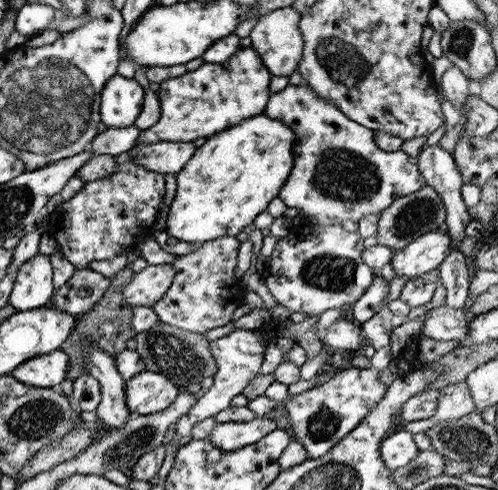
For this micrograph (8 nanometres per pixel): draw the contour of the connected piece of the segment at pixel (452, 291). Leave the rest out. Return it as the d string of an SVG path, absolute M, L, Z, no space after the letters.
M453 247L450 254L438 267L439 278L445 290L445 305L451 308L465 308L470 277L464 263L464 256Z

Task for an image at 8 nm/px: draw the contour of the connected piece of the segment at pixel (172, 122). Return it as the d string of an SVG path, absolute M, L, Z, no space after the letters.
M249 46L240 47L222 63L201 63L195 70L186 70L181 76L160 82L158 93L156 93L161 114L159 120L151 128L139 132L132 148L135 149L137 145L149 145L160 141L193 143L193 140L197 138L211 137L221 130L239 124L243 120L261 115L270 95L267 90L270 77L271 74L264 67L260 56Z

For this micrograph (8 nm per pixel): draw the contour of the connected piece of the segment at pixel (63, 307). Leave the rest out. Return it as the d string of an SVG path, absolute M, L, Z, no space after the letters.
M90 269L75 270L63 286L56 288L53 304L58 310L81 316L103 296L109 279Z

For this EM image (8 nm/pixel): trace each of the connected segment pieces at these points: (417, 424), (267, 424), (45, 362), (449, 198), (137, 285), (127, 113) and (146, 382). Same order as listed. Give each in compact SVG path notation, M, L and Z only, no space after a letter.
M465 381L448 384L438 392L437 407L435 414L427 419L408 422L404 430L412 435L417 432L425 432L428 428L436 424L444 423L448 420L459 420L466 413L473 411L473 403L468 394L468 386Z
M268 416L255 417L249 422L219 422L214 425L209 440L222 451L232 451L253 444L277 429Z
M60 349L44 355L34 356L18 364L11 372L13 378L35 388L58 387L64 380L68 367L68 356Z
M425 144L416 157L417 169L427 187L439 195L445 209L443 224L448 229L451 243L461 239L464 235L463 228L469 217L465 212L465 203L461 199L461 175L455 167L455 161L449 152L437 146Z
M171 264L147 265L124 286L122 295L130 307L156 303L170 287L175 275Z
M115 73L100 90L99 117L107 128L133 126L143 102L143 88L135 79Z
M139 372L124 383L127 411L141 416L165 410L177 393L175 384L155 372Z

